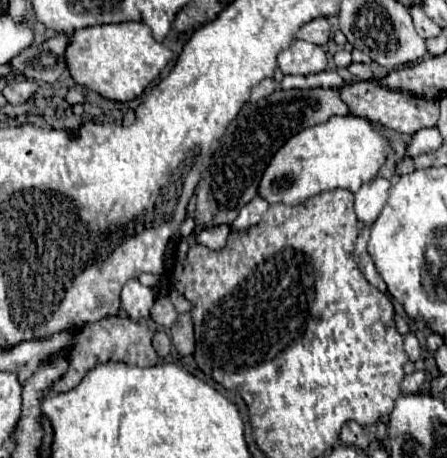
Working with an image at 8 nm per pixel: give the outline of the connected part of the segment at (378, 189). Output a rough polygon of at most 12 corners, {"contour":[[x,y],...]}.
{"contour":[[384,177],[362,185],[354,211],[372,225],[388,201],[392,183]]}

